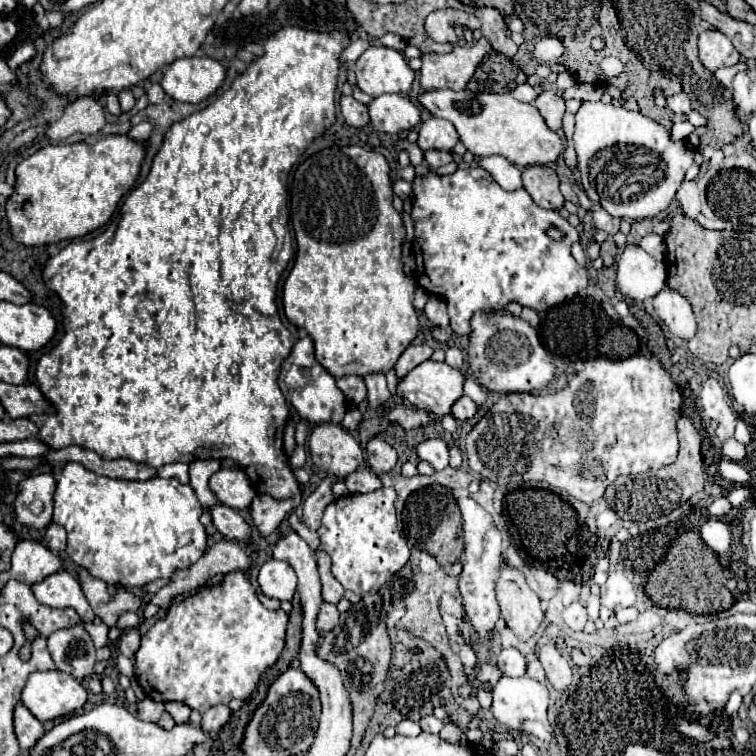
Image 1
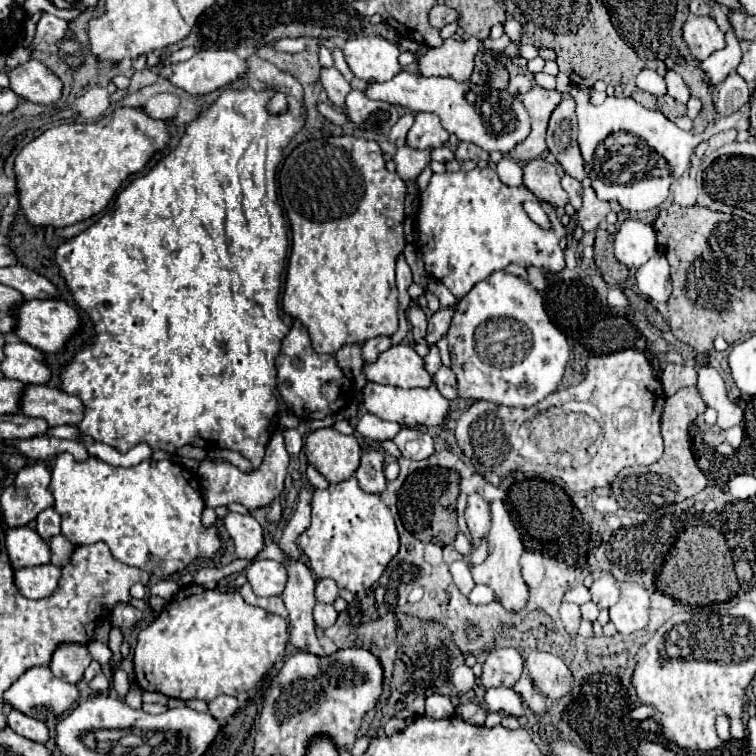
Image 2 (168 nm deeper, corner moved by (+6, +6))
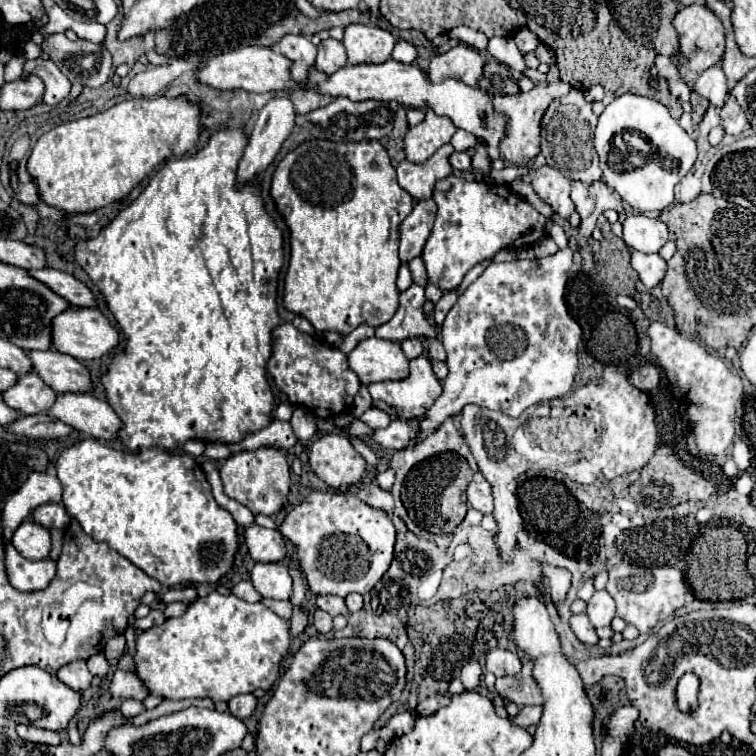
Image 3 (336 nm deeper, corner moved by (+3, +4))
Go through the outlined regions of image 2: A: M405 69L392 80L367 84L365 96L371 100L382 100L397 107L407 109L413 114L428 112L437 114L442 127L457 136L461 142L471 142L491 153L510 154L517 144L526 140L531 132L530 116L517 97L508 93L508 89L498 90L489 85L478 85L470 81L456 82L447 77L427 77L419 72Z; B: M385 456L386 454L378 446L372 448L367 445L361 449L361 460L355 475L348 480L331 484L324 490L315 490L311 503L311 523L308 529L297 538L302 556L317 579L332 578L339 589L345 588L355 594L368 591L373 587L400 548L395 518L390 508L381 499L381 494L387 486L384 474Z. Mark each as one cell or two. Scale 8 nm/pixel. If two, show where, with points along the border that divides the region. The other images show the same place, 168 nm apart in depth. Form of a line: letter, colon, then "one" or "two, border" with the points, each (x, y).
A: one
B: two, border (355, 475), (358, 484), (364, 490), (380, 495)

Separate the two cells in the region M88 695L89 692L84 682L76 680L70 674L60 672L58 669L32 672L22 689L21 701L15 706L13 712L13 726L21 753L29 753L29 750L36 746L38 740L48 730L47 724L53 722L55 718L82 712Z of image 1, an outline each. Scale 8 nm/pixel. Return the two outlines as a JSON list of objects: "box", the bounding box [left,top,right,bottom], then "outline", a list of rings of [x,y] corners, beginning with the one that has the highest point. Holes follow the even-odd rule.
[{"box":[21,670,89,724],"outline":[[[60,670],[37,671],[32,672],[26,680],[26,685],[21,692],[21,704],[24,704],[36,719],[40,722],[48,724],[53,722],[55,718],[66,716],[67,714],[78,714],[82,712],[83,706],[87,703],[89,692],[84,682],[76,680],[70,676],[60,672]]]},{"box":[13,702,48,753],"outline":[[[20,702],[13,712],[13,726],[21,753],[29,753],[48,730],[47,724],[36,719],[36,716]]]}]

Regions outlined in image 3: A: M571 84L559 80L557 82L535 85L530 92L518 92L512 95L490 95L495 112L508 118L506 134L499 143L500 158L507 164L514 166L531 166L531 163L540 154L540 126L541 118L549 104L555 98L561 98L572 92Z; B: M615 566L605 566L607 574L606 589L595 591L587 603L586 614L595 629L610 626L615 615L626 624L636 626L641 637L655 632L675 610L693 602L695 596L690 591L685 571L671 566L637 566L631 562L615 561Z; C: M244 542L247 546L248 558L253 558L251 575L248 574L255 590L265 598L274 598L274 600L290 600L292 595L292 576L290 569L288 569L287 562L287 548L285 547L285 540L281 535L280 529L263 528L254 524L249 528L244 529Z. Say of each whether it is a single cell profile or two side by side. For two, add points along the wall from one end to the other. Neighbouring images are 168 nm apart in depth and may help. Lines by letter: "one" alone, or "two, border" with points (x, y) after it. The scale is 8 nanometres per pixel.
A: one
B: two, border (606, 589), (614, 599), (616, 614)
C: two, border (284, 561), (268, 562), (253, 563)

